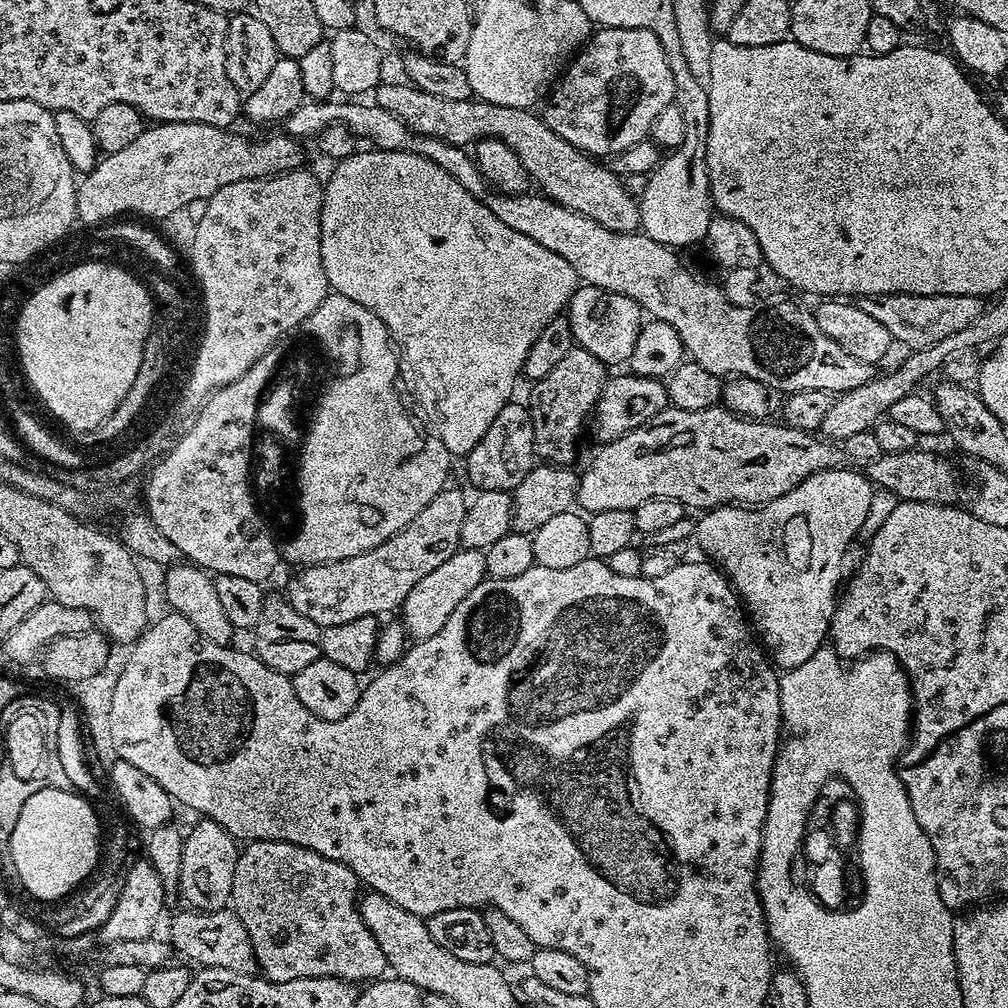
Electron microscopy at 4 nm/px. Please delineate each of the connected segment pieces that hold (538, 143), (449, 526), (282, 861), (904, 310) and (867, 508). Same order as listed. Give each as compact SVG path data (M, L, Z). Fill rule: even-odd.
M381 83L375 89L374 100L375 103L382 106L382 110L390 110L390 114L402 118L402 122L406 122L406 126L410 126L410 130L423 136L433 136L442 142L461 146L472 146L476 141L485 140L485 138L498 138L502 142L506 142L506 146L510 146L510 150L514 150L514 154L518 154L518 162L522 162L522 166L528 171L529 181L535 187L537 184L540 187L537 189L549 200L606 226L606 230L634 232L640 228L640 205L637 197L628 191L625 181L614 175L608 169L607 163L580 152L574 146L570 146L570 142L558 138L558 134L554 134L554 130L550 130L550 126L546 126L543 115L536 113L535 116L535 111L527 108L498 106L475 98L470 100L438 98L434 94L426 94L419 88L412 87L411 83L403 83Z
M445 486L439 494L430 498L430 502L426 502L426 506L422 506L422 510L414 514L412 521L401 532L394 534L386 542L374 546L374 550L354 554L354 558L342 558L332 560L328 564L310 564L301 567L297 571L300 573L289 582L288 592L286 591L286 599L290 602L290 606L294 606L294 610L298 610L302 618L310 618L310 622L314 622L322 630L330 626L342 626L342 622L354 622L354 618L367 616L380 618L383 617L383 612L392 612L395 608L397 611L403 605L406 594L414 590L414 585L418 581L426 578L430 570L442 566L442 562L446 562L450 554L459 552L462 547L460 535L464 515L468 512L468 504L463 494L452 487Z
M254 840L245 843L239 849L236 857L234 886L232 887L230 904L238 914L238 918L242 918L242 926L246 926L246 934L250 934L250 942L256 955L256 967L262 973L265 980L294 982L294 978L338 978L339 980L350 980L353 982L361 982L360 980L364 980L363 982L373 982L381 979L389 971L389 966L386 962L386 954L382 954L382 946L378 946L374 934L370 934L366 922L362 920L360 905L358 903L361 895L361 882L354 874L354 870L350 870L350 866L342 866L342 862L334 862L314 850L303 848L290 842L282 842L281 840Z
M882 294L881 296L861 296L858 303L870 318L874 318L881 326L890 330L893 341L897 345L905 344L905 349L915 350L934 346L934 342L942 342L950 334L958 334L958 330L966 330L978 318L982 311L982 300L979 296L966 294Z
M844 467L815 472L781 498L772 499L758 509L721 504L718 508L705 511L701 515L704 517L695 521L694 543L724 573L740 598L765 655L782 672L796 669L823 647L841 587L840 567L844 564L848 543L859 534L860 527L872 512L872 481L863 471Z

